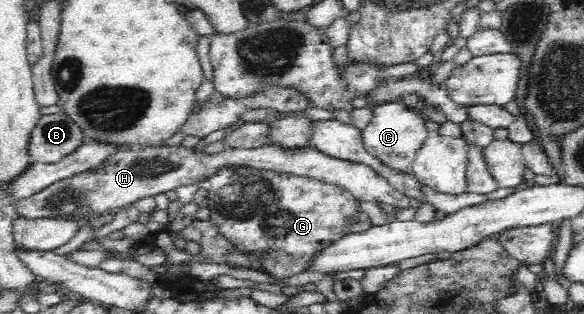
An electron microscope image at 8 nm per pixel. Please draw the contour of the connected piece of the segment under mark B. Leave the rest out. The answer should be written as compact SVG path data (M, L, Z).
M67 114L44 115L33 130L29 153L34 163L55 165L85 140L81 126Z

